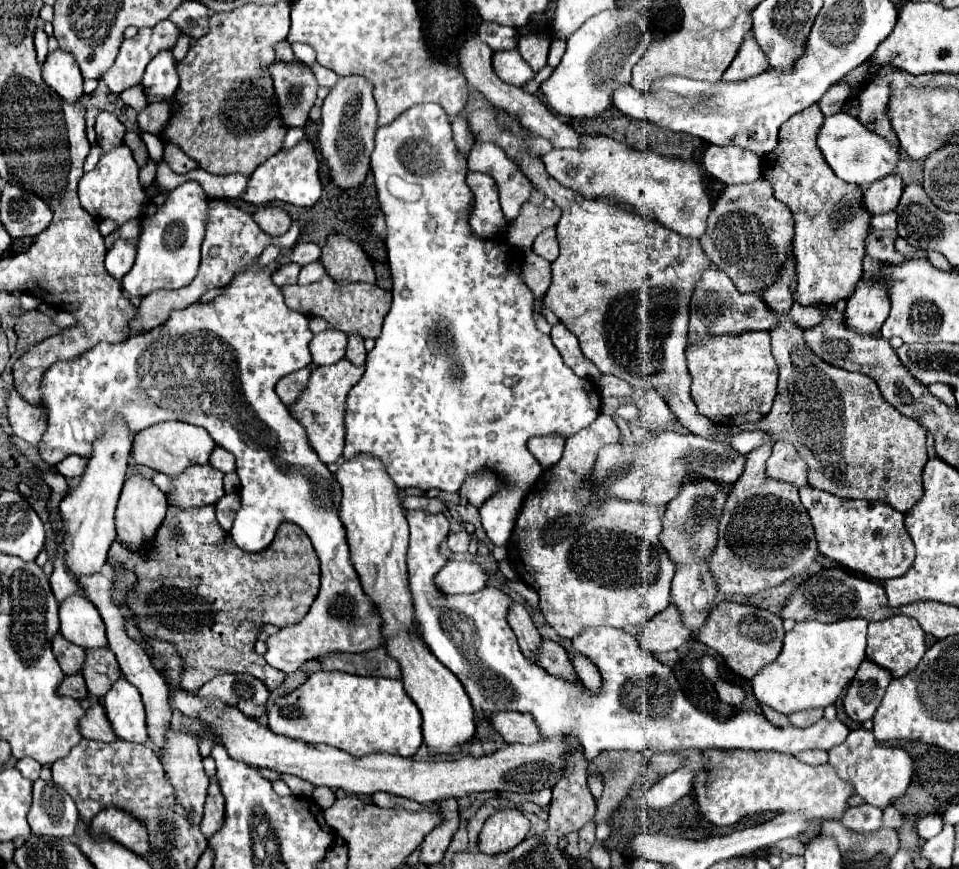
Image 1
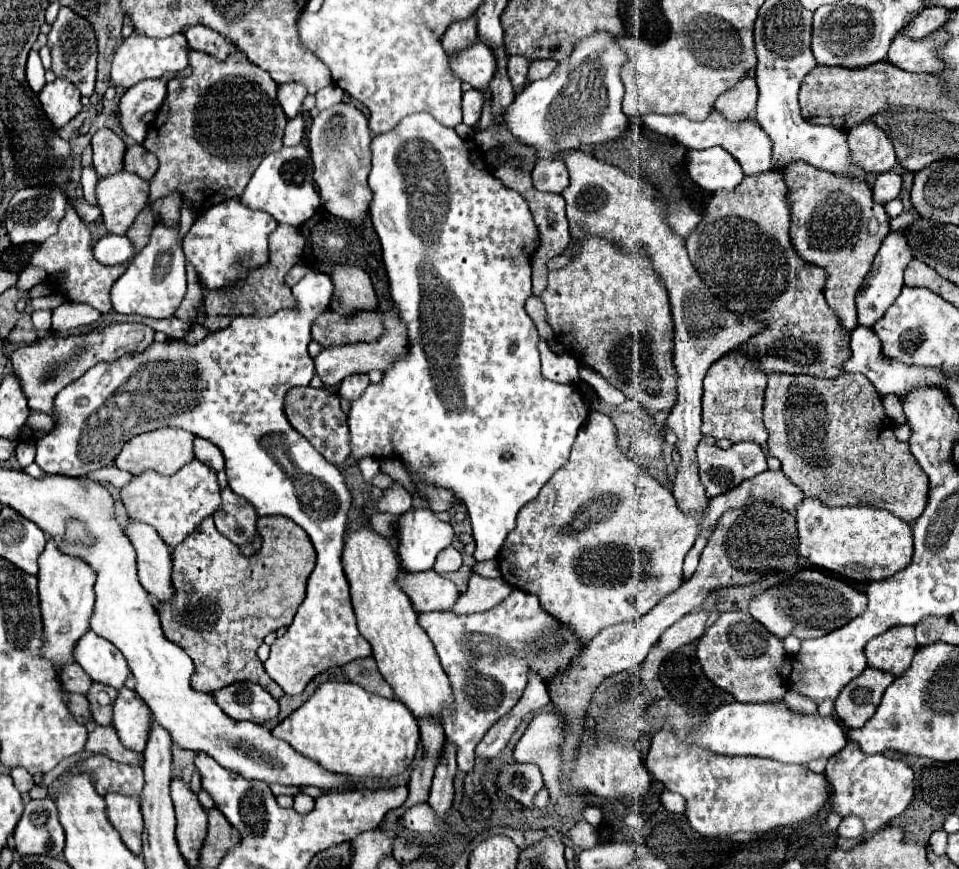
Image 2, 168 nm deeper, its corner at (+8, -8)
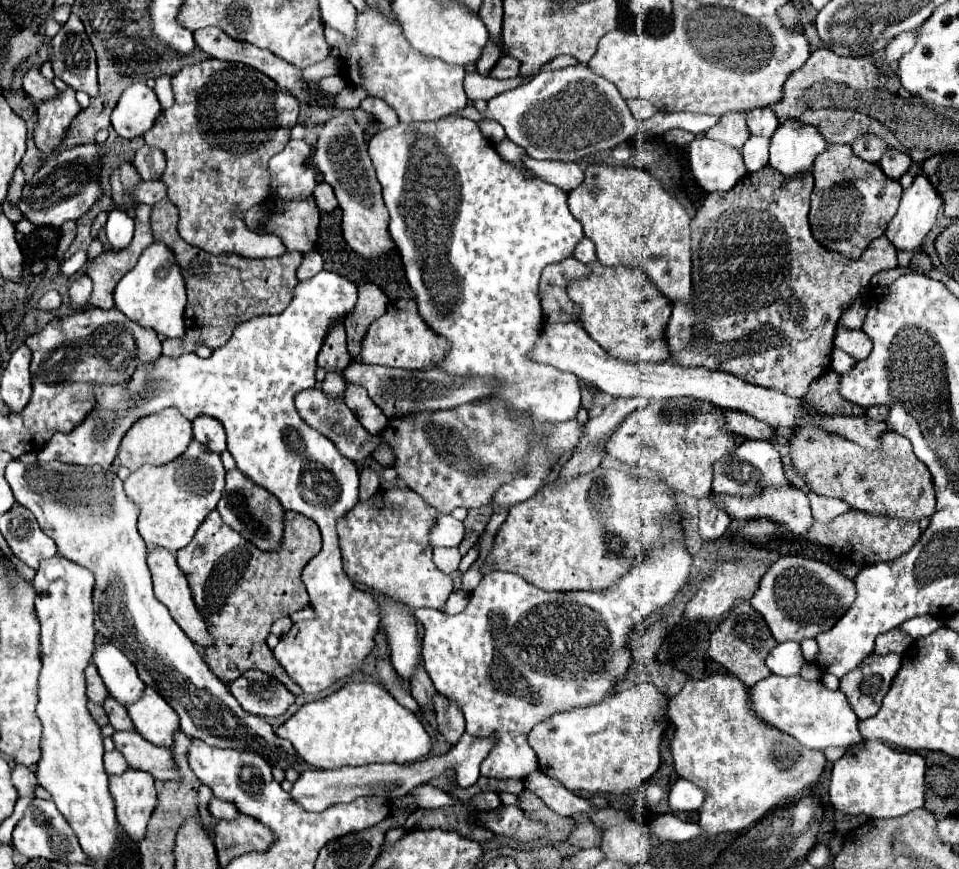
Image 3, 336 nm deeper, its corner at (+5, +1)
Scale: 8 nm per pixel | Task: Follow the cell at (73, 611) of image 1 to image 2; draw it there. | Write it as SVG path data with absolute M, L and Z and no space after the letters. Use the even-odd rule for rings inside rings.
M92 630L78 640L74 658L94 682L112 686L114 690L122 690L130 676L126 658L106 638L100 638Z

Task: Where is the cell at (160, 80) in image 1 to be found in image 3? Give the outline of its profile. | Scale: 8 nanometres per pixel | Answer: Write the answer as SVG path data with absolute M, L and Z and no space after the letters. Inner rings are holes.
M135 83L123 91L111 113L111 125L121 137L133 139L151 129L159 113L161 107L155 91L145 83Z

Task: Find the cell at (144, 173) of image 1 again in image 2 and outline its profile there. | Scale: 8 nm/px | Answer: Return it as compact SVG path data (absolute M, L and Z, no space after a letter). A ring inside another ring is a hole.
M136 144L136 146L126 150L124 168L128 172L132 172L132 174L138 174L142 180L150 180L156 174L156 170L158 170L158 160L144 146Z

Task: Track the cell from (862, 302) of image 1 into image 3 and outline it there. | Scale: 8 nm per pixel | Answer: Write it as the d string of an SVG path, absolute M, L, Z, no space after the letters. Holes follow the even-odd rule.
M923 173L915 175L913 185L903 193L897 215L885 229L885 237L897 251L915 251L931 231L939 207L941 197L937 197L929 179Z

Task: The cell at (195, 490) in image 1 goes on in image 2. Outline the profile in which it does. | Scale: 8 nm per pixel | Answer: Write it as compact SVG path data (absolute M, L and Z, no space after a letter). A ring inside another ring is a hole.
M196 458L190 464L182 466L174 476L162 476L154 470L144 470L142 474L134 476L120 494L128 512L128 520L154 526L158 536L170 548L184 542L186 536L194 532L196 526L204 518L212 516L220 506L220 486L216 480L216 472Z

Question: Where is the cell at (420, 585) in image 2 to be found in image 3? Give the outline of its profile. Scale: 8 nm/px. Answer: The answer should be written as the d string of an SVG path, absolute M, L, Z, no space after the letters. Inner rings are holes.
M411 489L377 491L373 499L357 503L337 525L345 573L351 581L365 583L373 591L399 597L411 609L443 609L453 591L453 581L431 559L427 535L433 521L433 507Z

